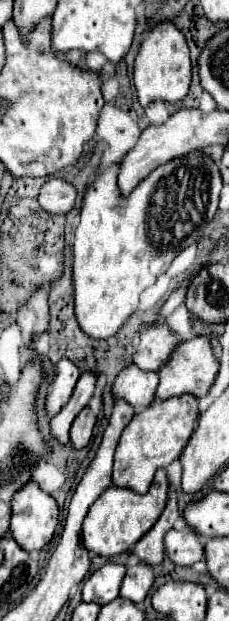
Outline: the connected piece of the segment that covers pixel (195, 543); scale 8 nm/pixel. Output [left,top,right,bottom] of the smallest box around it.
[164,525,204,567]

